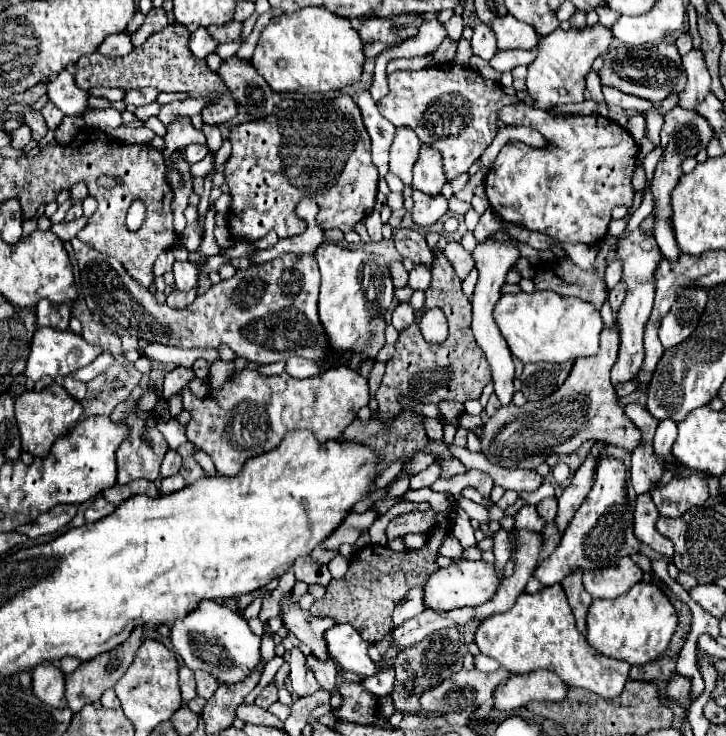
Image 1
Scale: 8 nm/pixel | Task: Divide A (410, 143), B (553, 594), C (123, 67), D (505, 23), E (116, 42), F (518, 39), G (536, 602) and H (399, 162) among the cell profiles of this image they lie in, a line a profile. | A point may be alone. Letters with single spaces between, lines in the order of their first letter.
A H
B G
C
D F
E

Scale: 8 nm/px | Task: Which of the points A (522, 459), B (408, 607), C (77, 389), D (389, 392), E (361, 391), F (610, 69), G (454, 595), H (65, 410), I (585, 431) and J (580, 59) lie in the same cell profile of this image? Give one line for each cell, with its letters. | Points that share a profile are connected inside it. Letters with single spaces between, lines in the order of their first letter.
A I
B
C
D
E
F
G
H
J

